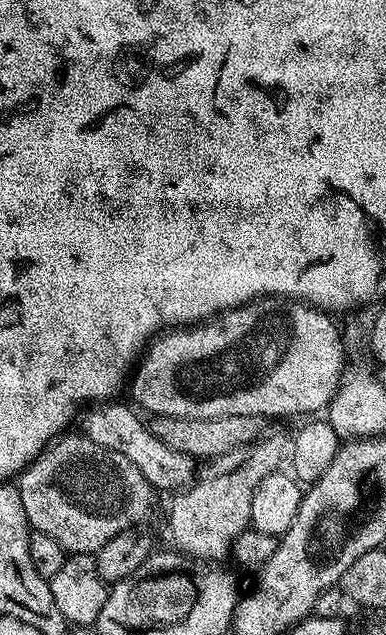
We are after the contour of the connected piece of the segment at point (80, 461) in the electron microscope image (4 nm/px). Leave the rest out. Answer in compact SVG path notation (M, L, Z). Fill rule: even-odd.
M62 435L42 450L42 454L34 462L27 465L17 478L20 491L20 503L24 503L24 515L28 519L31 530L49 535L66 549L67 554L97 554L108 539L116 539L116 535L133 530L150 513L154 505L155 490L140 473L138 467L124 455L110 451L99 444L90 442L86 436Z

